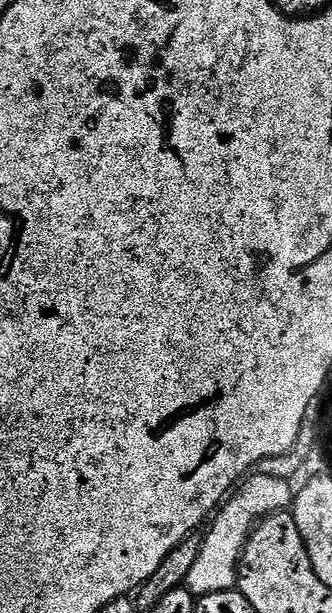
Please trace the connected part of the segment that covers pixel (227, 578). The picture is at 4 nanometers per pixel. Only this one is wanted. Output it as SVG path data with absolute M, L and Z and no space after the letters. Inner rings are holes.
M251 472L233 490L232 496L213 514L208 528L202 537L202 550L188 571L186 585L191 593L203 597L216 591L233 589L238 584L238 562L242 559L242 552L250 532L262 518L270 513L280 513L293 506L296 493L291 488L289 480ZM234 497L234 498L233 498ZM214 521L214 522L213 522ZM207 532L207 533L206 533Z

